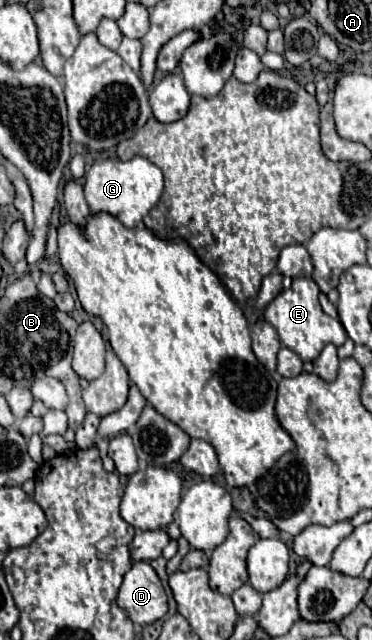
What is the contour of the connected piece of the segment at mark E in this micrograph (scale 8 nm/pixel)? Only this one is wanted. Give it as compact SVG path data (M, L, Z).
M300 277L292 281L292 287L282 291L266 309L266 321L270 321L280 337L280 343L288 349L292 349L302 361L314 361L318 353L324 349L324 345L332 343L340 347L346 341L346 329L342 323L330 315L326 315L318 303L318 285L312 279Z

